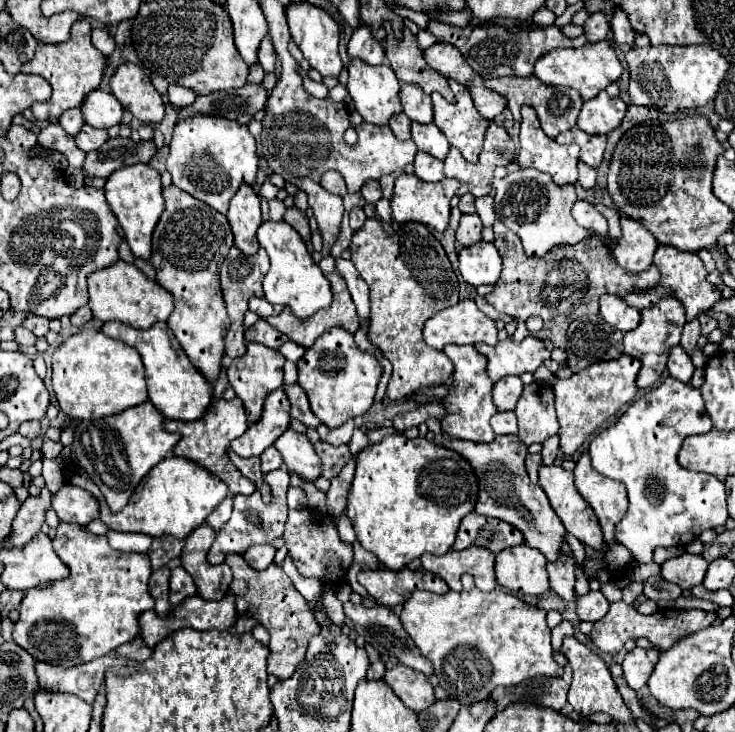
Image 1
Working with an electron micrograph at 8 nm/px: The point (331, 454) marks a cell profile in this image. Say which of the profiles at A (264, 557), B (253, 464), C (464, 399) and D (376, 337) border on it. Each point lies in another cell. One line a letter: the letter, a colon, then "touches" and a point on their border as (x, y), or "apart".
A: apart
B: apart
C: apart
D: apart

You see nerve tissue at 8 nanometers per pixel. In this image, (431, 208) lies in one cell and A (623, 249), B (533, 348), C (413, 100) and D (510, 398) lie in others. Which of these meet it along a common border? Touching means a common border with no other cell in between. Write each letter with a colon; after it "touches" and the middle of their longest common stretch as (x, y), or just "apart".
A: apart
B: apart
C: apart
D: apart

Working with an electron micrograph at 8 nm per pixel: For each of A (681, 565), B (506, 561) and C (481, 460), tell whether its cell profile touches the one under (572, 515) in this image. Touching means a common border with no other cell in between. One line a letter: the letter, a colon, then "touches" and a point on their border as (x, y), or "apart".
A: apart
B: apart
C: touches (552, 508)

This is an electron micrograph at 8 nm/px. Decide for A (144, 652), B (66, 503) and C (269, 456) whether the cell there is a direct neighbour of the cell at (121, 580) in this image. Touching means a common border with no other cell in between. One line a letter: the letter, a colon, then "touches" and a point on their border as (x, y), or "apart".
A: touches (125, 643)
B: touches (71, 523)
C: apart

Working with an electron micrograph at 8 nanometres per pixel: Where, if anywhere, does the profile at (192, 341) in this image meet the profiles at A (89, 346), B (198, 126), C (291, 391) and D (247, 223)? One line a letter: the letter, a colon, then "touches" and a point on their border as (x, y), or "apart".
A: apart
B: touches (198, 199)
C: apart
D: touches (230, 229)

